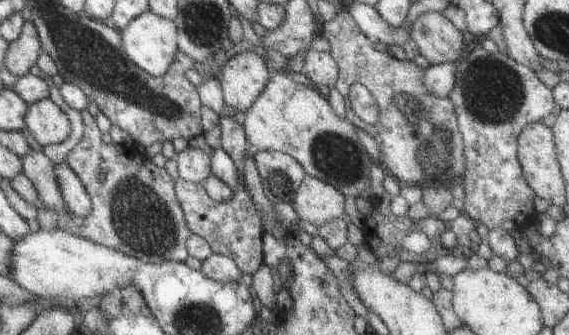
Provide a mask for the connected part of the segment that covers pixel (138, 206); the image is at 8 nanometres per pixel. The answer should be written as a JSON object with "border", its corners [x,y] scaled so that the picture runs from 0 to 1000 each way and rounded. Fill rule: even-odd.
{"border":[[[142,328],[146,391],[139,421],[114,460],[112,481],[139,531],[158,594],[158,627],[144,651],[128,639],[95,636],[79,615],[63,621],[63,657],[69,681],[77,687],[102,684],[112,693],[142,704],[179,734],[211,749],[232,770],[278,788],[288,782],[320,782],[330,761],[325,716],[336,701],[329,684],[320,624],[311,606],[306,579],[306,540],[288,501],[271,499],[262,472],[253,469],[239,445],[223,445],[213,430],[185,430],[178,418],[178,394],[170,385],[167,352]]]}

